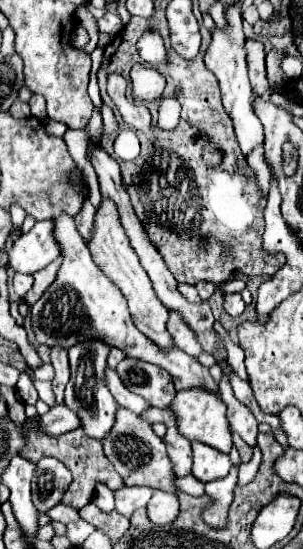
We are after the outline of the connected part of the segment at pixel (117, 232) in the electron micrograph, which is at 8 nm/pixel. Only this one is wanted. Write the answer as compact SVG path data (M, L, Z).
M101 197L101 205L97 207L95 213L95 223L93 223L93 233L91 239L87 241L93 261L95 265L121 289L121 293L125 295L127 303L129 303L129 313L133 317L135 327L145 333L151 341L155 341L161 347L171 347L171 337L165 329L165 323L169 319L169 309L161 303L161 299L157 297L157 293L153 291L151 279L147 277L145 269L139 263L137 253L133 251L133 247L129 245L129 239L121 227L119 221L119 211L115 207L115 203L109 197Z

